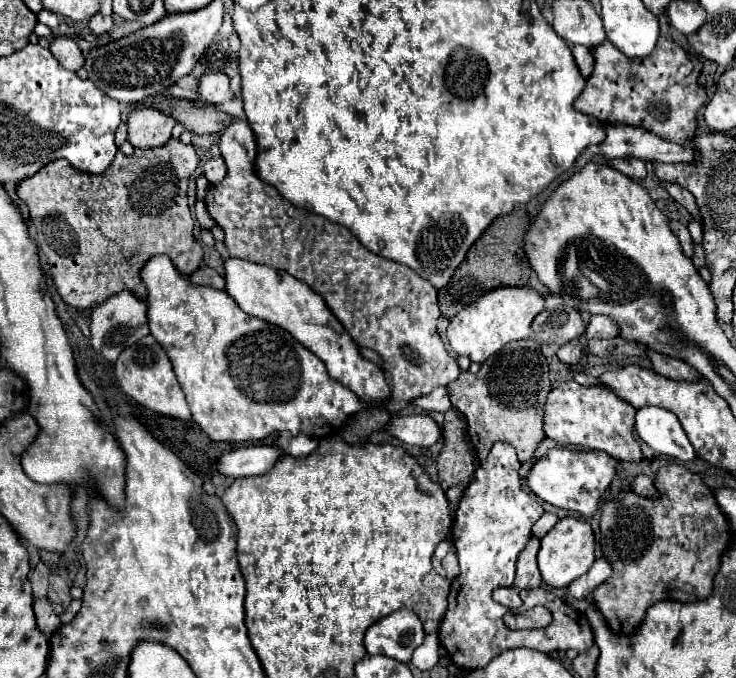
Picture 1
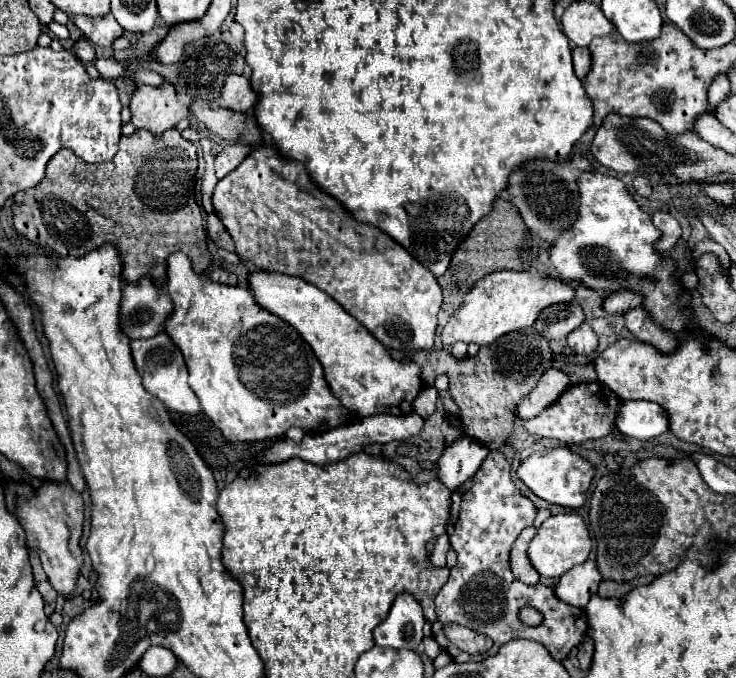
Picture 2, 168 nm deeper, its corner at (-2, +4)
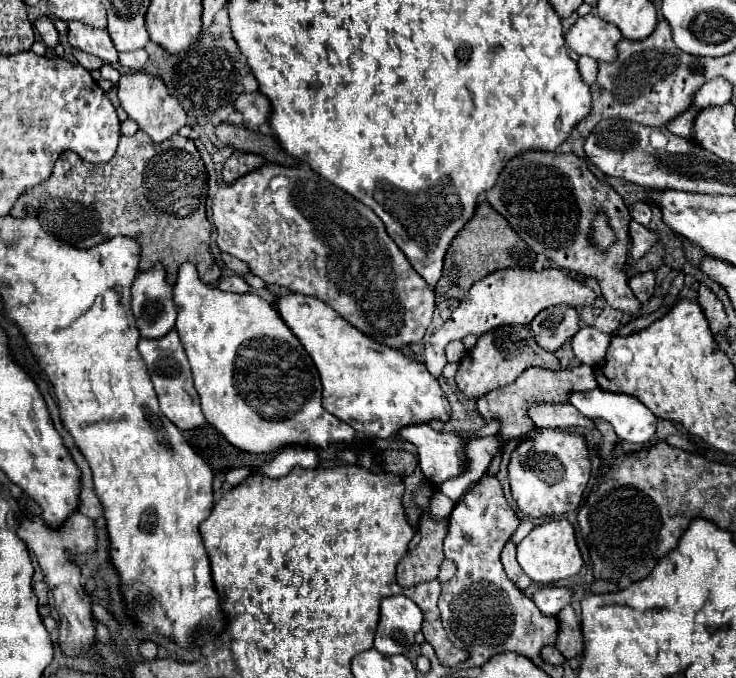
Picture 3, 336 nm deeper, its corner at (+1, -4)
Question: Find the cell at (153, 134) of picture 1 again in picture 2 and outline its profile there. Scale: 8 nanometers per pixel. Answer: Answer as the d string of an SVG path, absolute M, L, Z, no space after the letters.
M163 82L161 86L139 86L131 96L129 108L133 126L145 128L155 136L161 136L189 116L189 106L183 106L177 100L177 92L169 82Z

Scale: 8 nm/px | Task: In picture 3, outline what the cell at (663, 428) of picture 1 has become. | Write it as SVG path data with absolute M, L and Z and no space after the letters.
M594 388L590 392L576 392L576 396L570 398L572 406L576 406L586 418L602 418L606 420L616 436L624 442L632 442L632 444L646 444L654 438L654 432L656 432L656 416L636 398L632 396L626 396L626 394L612 394L612 392L606 392L602 388Z

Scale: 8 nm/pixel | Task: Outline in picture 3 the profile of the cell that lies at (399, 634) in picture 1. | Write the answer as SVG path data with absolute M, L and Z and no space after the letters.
M388 596L380 604L380 624L376 628L376 638L374 638L374 648L386 656L394 654L404 654L412 644L414 636L422 628L422 610L408 598L408 596Z

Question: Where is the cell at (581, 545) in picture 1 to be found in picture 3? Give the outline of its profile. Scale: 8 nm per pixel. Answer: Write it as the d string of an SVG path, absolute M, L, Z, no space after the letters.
M550 520L544 524L538 524L520 544L518 544L518 564L526 572L528 578L532 578L536 584L554 584L558 580L576 576L582 568L582 554L576 544L574 528L568 520Z

